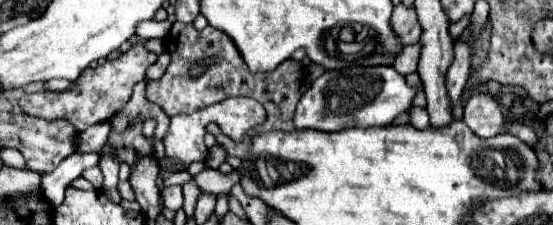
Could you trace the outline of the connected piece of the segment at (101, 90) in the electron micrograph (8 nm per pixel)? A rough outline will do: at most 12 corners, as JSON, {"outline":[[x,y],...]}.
{"outline":[[132,46],[86,68],[66,92],[24,94],[20,108],[80,132],[108,122],[156,54]]}

